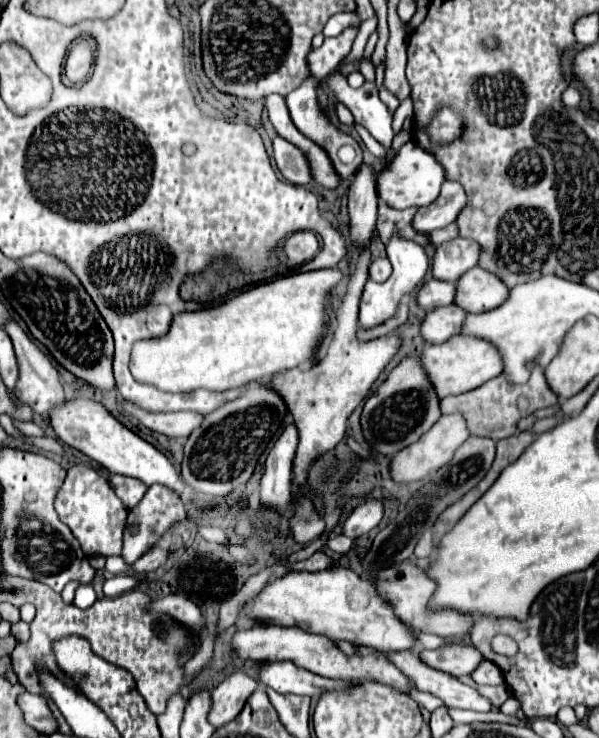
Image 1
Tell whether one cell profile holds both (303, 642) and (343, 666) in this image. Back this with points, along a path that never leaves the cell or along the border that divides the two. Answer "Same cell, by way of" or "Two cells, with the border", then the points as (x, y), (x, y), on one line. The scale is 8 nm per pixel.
Same cell, by way of (324, 659), (334, 669)

